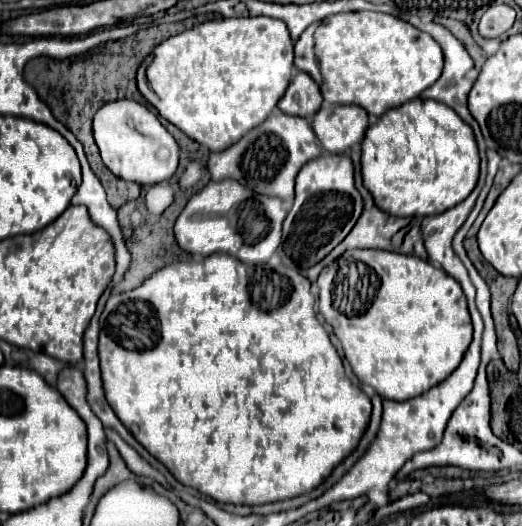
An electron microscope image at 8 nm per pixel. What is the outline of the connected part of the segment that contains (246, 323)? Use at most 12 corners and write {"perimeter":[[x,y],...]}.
{"perimeter":[[174,262],[100,316],[106,400],[266,504],[358,446],[310,280]]}

